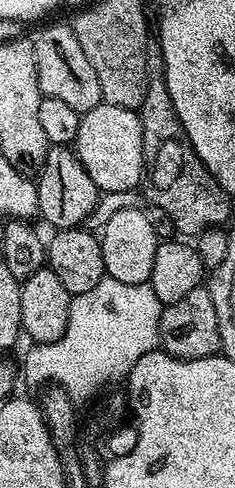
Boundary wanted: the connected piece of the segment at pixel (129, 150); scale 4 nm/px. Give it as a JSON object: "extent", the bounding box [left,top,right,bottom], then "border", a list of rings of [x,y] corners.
{"extent":[76,102,146,192],"border":[[[105,102],[81,113],[76,141],[78,160],[88,170],[92,182],[102,192],[128,192],[144,180],[146,159],[142,153],[142,117],[133,108],[121,108]]]}

